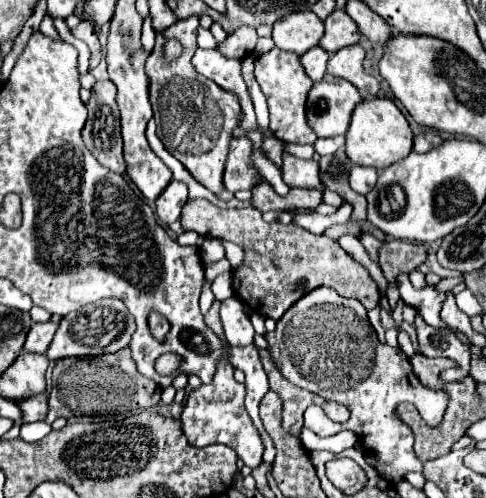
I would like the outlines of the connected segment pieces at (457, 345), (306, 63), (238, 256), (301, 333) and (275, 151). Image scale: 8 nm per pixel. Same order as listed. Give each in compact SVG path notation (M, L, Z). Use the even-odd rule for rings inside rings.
M417 314L415 318L419 352L425 356L447 356L459 364L457 370L451 370L449 376L443 376L445 382L461 382L469 376L469 350L447 330L433 328Z
M313 46L311 50L307 50L307 52L301 56L301 64L303 64L303 68L305 68L305 74L307 74L313 82L323 80L327 60L329 60L329 54L327 54L321 46Z
M219 240L219 242L225 246L227 260L231 262L231 268L235 270L235 268L241 264L241 260L243 260L243 252L241 252L241 248L237 248L235 244L231 244L231 242L227 242L227 240Z
M317 288L315 292L309 292L309 296L303 296L285 312L285 316L277 322L277 328L269 334L265 334L269 354L273 364L279 368L281 376L289 380L293 386L299 386L303 390L309 390L329 402L339 402L349 408L351 418L343 424L337 424L329 420L321 407L312 405L304 413L304 426L310 430L319 432L321 436L337 434L339 430L351 430L359 436L359 440L365 440L365 454L373 456L377 460L375 470L389 478L389 482L399 482L405 478L407 472L423 472L421 460L417 460L413 452L413 432L411 428L397 416L397 406L401 402L417 404L421 417L431 427L438 426L447 408L447 396L441 391L423 388L417 376L411 370L409 358L401 348L391 348L387 344L381 344L377 340L377 334L373 326L367 320L367 310L357 302L339 296L333 288Z
M264 136L263 137L263 150L265 154L277 164L278 168L281 170L282 166L282 154L283 154L283 142L275 137Z

